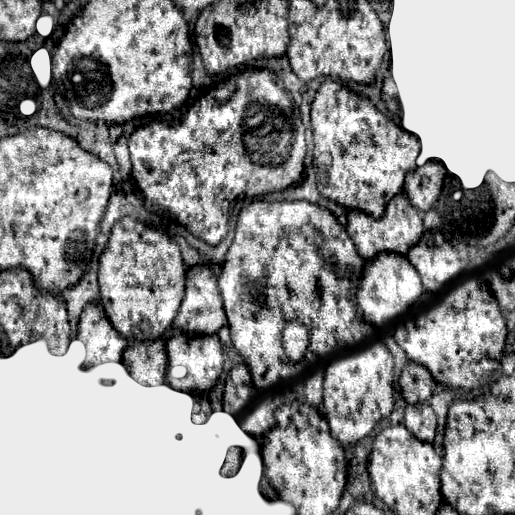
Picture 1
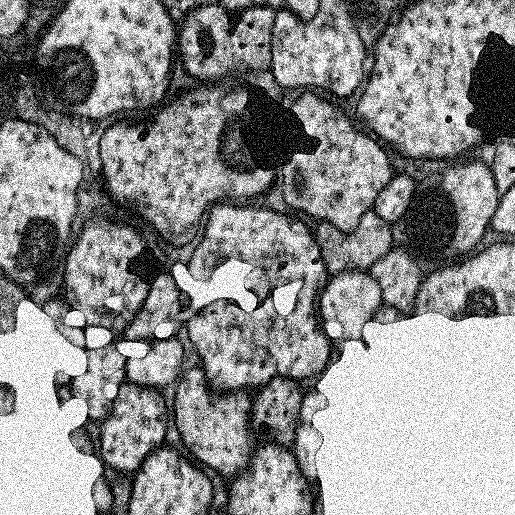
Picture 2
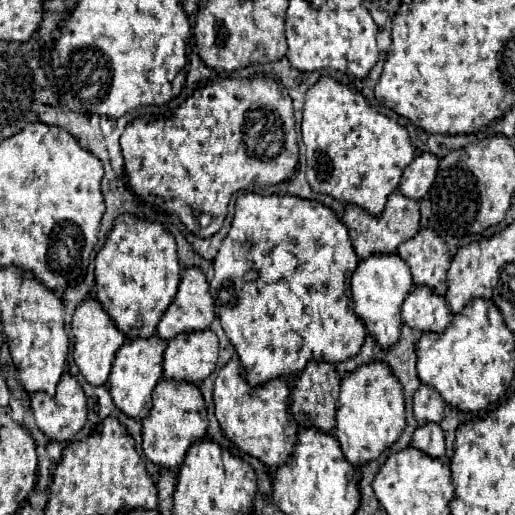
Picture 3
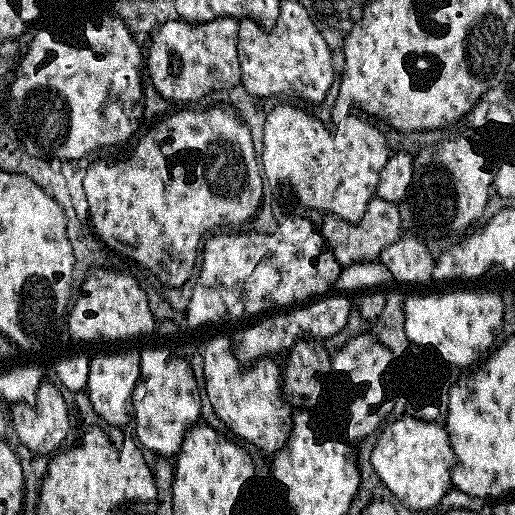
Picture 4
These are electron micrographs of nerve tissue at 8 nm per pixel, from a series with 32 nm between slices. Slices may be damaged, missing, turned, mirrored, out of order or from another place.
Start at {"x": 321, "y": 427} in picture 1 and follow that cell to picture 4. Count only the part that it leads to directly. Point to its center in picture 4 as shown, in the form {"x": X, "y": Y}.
{"x": 319, "y": 476}

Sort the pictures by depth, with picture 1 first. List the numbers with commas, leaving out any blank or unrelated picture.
1, 2, 3, 4

